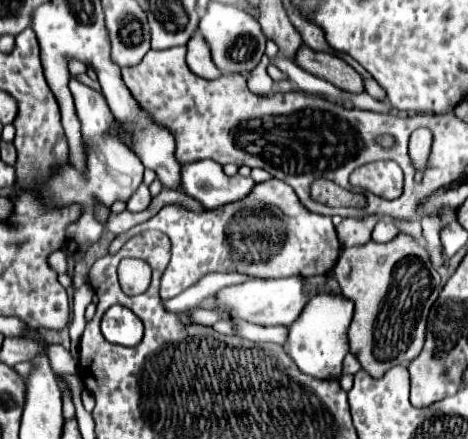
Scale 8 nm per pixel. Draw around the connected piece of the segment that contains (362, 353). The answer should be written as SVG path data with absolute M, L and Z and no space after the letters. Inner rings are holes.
M399 232L387 244L363 244L345 248L341 250L341 260L337 260L329 276L333 276L341 292L355 302L355 314L349 326L349 346L361 362L363 370L367 370L373 378L381 378L389 368L397 364L409 364L413 358L419 356L425 344L427 316L441 292L441 280L437 270L429 262L429 254L413 236Z

